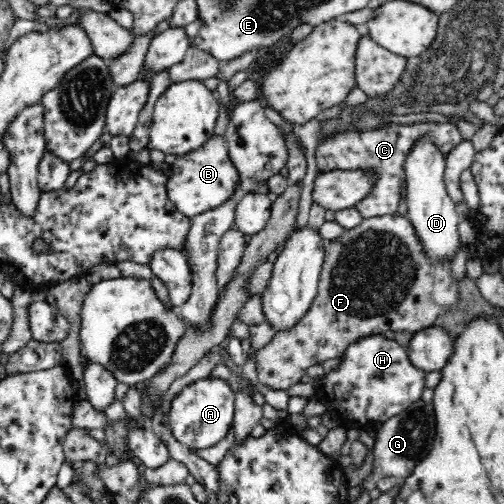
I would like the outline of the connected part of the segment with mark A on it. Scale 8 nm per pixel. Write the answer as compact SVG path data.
M219 376L200 378L186 385L173 399L167 418L172 435L190 449L210 448L218 444L233 424L235 392Z

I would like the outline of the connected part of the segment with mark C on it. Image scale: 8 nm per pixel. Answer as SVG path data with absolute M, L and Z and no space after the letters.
M448 114L444 122L420 122L413 125L399 125L389 123L371 130L360 130L355 126L348 126L342 130L332 132L328 137L319 136L316 153L314 154L316 166L319 171L372 171L374 182L370 192L355 204L363 218L375 216L396 215L400 200L404 198L406 188L405 162L412 148L428 136L432 143L445 156L452 148L463 142L457 122L466 120L459 114Z

